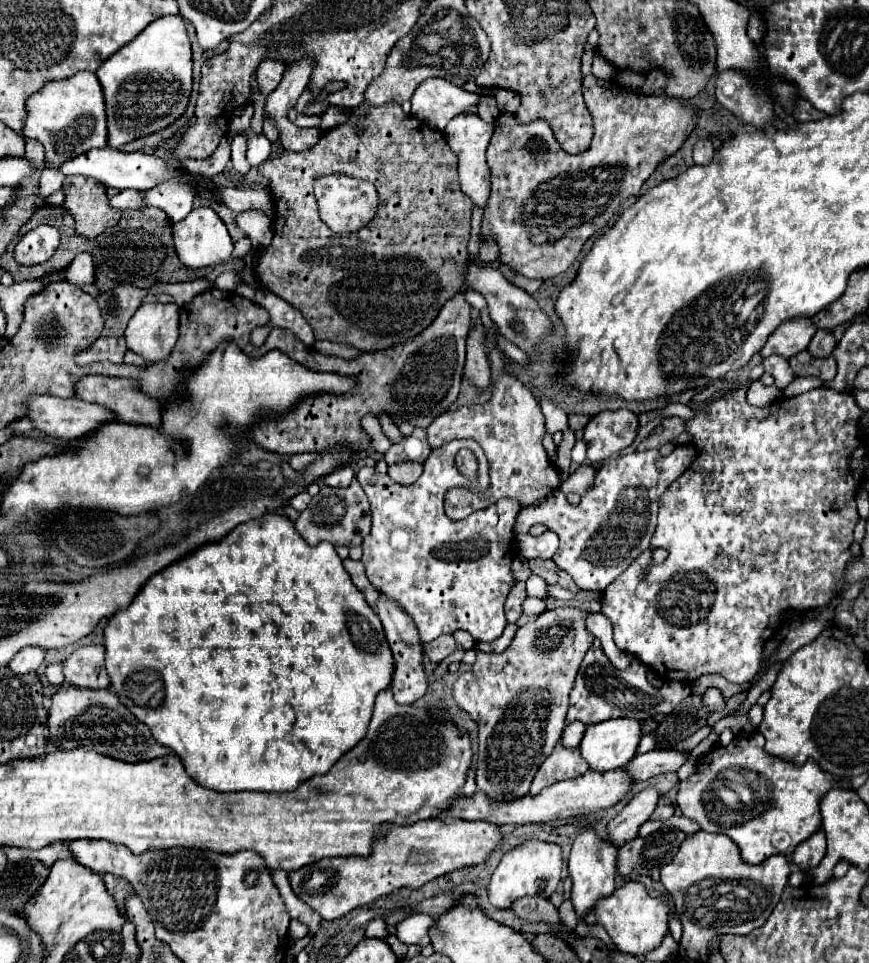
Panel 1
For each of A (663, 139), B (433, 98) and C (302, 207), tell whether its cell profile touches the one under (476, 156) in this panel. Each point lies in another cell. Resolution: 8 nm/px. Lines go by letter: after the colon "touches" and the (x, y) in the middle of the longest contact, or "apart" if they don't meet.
A: touches (489, 167)
B: touches (455, 116)
C: touches (457, 169)

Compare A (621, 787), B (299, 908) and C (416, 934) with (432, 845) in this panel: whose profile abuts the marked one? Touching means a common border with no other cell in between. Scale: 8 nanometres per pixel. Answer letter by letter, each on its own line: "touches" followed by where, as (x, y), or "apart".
A: touches (473, 820)
B: touches (302, 900)
C: apart

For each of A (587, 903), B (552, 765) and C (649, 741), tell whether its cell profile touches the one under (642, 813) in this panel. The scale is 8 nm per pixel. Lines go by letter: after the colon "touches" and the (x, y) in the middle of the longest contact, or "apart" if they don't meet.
A: touches (611, 843)
B: apart
C: apart

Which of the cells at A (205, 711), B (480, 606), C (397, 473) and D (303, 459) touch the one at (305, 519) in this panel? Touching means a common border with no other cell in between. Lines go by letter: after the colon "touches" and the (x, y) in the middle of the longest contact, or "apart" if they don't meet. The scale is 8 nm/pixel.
A: touches (308, 542)
B: touches (369, 508)
C: apart
D: apart

